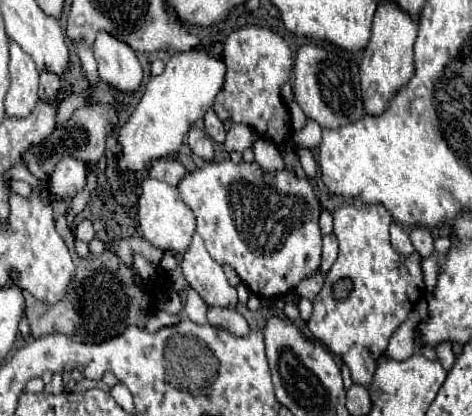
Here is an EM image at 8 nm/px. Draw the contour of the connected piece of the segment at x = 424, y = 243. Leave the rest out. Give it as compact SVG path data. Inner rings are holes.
M413 227L409 231L409 239L421 257L427 257L433 253L433 237L425 227Z

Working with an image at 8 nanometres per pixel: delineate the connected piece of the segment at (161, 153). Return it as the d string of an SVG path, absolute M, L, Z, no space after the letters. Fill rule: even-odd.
M221 41L175 53L167 61L165 71L157 77L151 77L137 109L119 131L119 145L123 147L123 157L117 157L119 171L129 171L129 175L137 181L139 173L145 173L155 157L161 159L177 153L191 125L213 105L223 87L225 71L227 67Z

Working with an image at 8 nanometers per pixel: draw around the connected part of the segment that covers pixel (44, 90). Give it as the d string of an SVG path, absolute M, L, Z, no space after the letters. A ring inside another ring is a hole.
M41 71L41 79L39 79L39 97L41 99L53 99L57 89L61 87L61 77L51 73L51 71Z

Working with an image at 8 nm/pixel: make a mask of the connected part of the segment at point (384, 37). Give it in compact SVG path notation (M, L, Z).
M381 1L373 19L373 35L363 51L359 65L363 107L369 115L381 115L389 101L401 91L413 77L413 45L417 39L417 23L393 1Z

